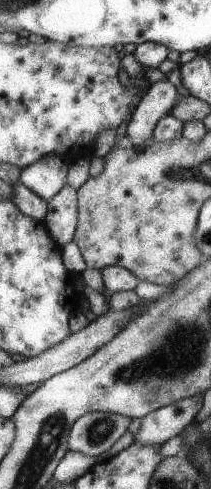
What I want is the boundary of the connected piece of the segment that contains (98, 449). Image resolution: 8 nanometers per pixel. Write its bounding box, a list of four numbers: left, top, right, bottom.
[68,413,129,458]

